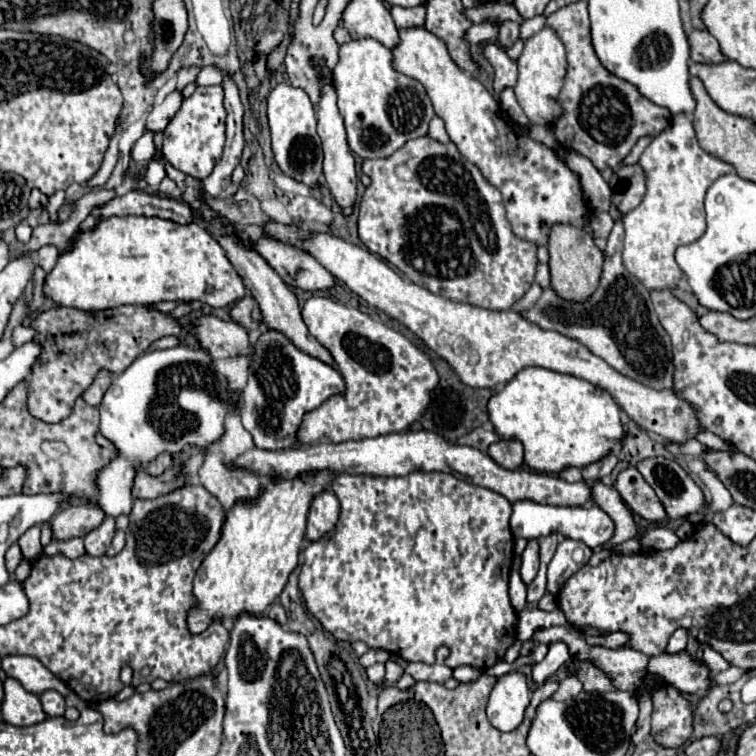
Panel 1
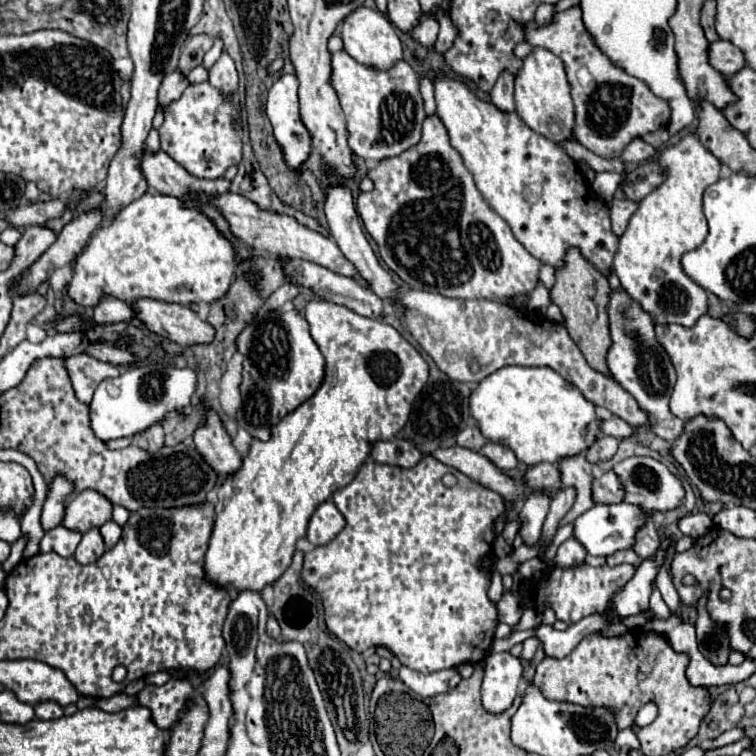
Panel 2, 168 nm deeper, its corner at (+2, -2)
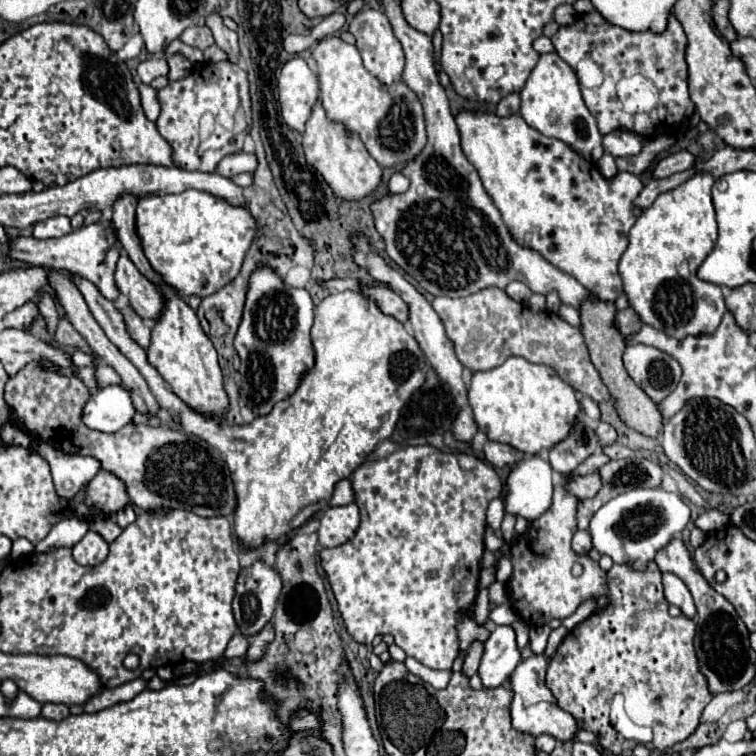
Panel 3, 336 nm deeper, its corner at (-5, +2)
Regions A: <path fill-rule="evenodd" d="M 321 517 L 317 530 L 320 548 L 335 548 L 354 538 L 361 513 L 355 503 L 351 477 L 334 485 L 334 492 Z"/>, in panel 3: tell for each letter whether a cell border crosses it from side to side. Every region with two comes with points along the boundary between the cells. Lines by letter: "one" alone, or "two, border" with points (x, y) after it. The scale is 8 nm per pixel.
A: two, border (354, 503), (350, 502), (344, 505), (327, 507)

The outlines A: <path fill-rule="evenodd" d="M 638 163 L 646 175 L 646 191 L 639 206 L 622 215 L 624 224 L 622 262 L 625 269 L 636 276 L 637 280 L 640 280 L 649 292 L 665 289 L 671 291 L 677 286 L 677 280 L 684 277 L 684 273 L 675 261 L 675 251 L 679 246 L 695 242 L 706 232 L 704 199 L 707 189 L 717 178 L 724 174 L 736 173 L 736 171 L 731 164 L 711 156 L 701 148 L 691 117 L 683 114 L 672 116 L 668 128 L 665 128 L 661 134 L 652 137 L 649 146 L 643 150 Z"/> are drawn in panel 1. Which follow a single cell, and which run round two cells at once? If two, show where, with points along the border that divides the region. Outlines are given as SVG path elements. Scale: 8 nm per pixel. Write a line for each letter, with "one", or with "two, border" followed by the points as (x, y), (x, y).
A: one

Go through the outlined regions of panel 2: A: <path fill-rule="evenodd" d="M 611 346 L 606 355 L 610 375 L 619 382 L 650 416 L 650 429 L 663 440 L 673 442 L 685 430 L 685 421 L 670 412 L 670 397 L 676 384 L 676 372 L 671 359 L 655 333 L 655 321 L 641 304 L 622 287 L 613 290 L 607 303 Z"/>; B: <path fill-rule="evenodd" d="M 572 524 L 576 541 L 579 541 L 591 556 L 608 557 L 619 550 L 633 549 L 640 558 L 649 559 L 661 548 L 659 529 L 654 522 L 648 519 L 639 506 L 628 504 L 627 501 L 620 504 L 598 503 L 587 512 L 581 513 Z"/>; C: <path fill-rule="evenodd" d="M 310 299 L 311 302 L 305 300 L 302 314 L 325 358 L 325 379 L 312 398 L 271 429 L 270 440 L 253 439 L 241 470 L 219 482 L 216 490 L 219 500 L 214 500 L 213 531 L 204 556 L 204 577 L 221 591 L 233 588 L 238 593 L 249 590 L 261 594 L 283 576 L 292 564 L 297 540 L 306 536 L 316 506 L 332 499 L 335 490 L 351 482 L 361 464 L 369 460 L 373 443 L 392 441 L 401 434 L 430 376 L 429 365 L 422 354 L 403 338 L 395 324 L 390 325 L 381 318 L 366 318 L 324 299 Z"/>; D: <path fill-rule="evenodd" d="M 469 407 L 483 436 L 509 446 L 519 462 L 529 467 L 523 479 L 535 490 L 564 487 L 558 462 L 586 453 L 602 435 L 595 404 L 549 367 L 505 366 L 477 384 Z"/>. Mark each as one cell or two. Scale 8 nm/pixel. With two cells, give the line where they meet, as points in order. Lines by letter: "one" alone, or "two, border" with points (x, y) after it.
A: one
B: two, border (648, 519), (634, 533), (632, 548)
C: one
D: two, border (556, 464), (554, 462), (541, 461), (529, 467)

